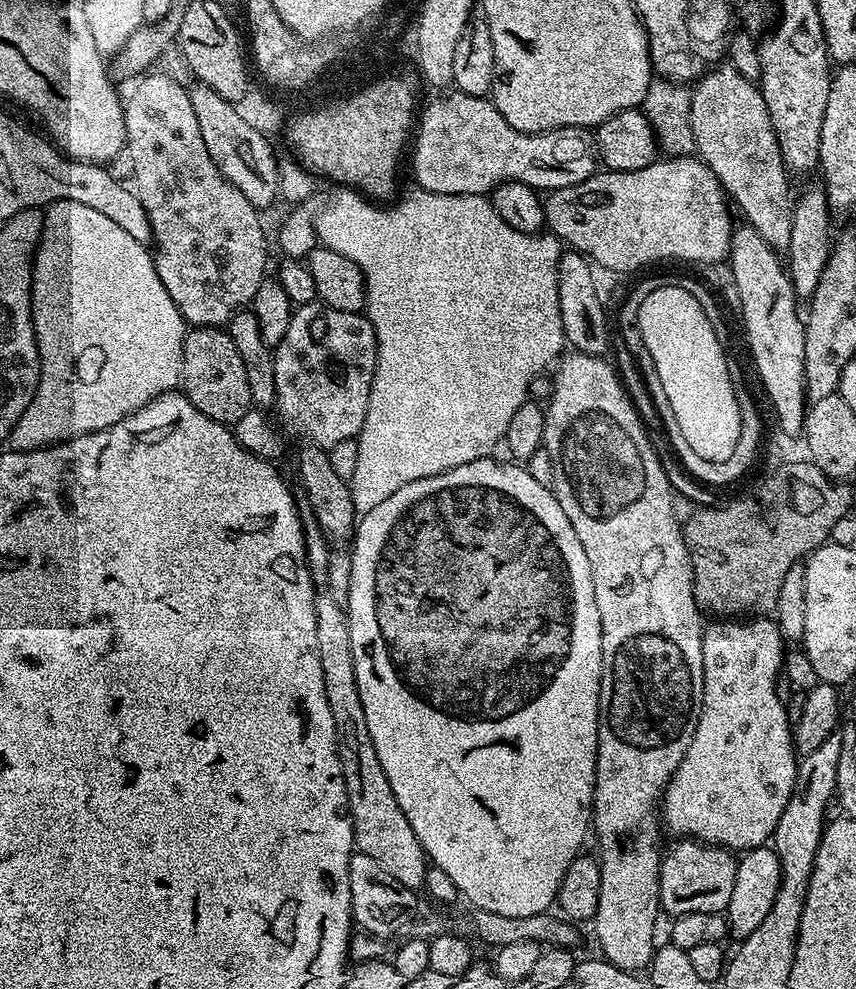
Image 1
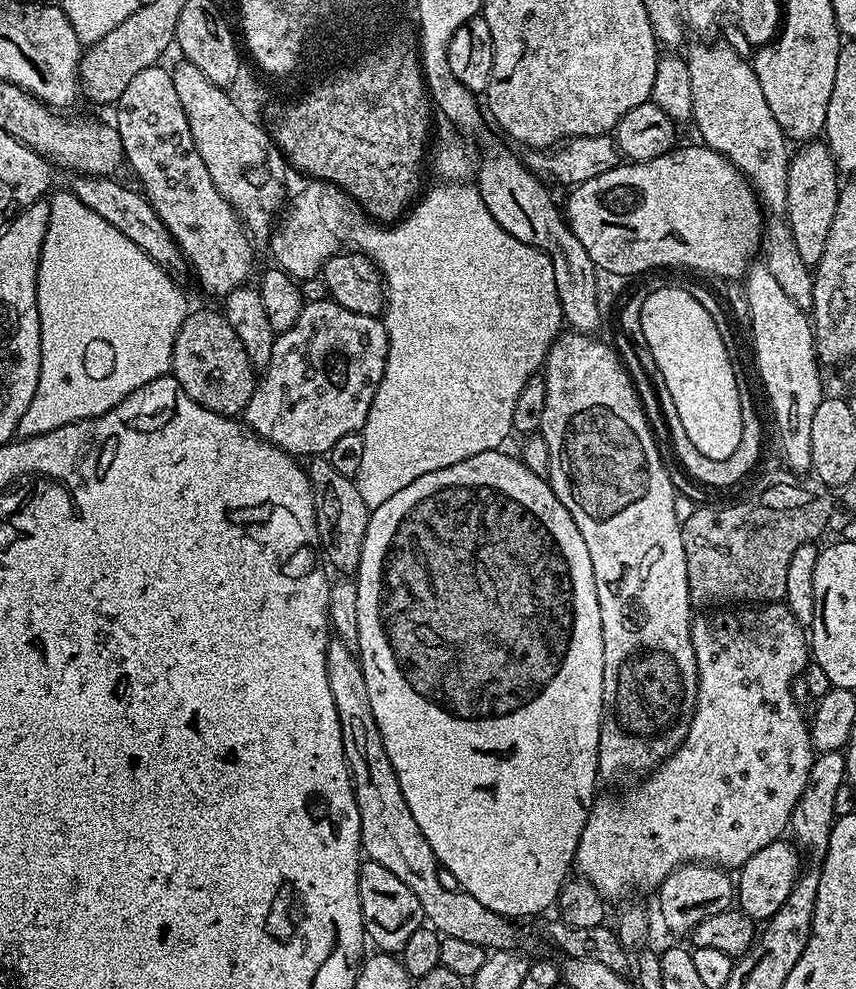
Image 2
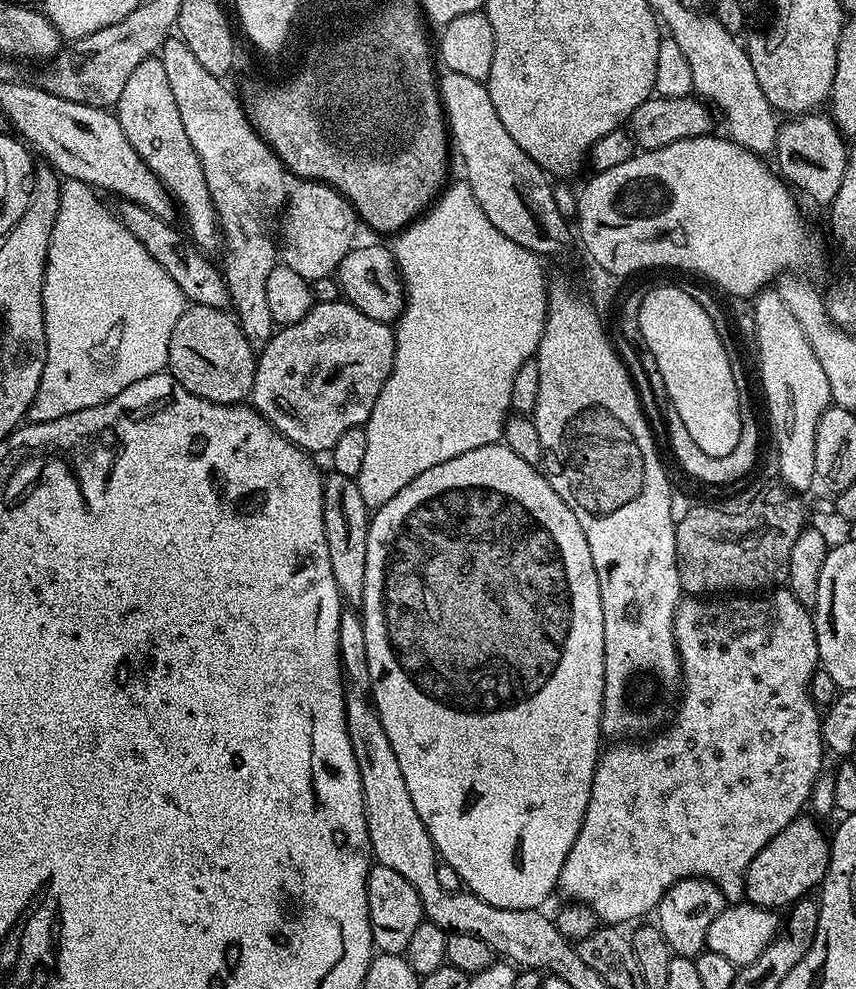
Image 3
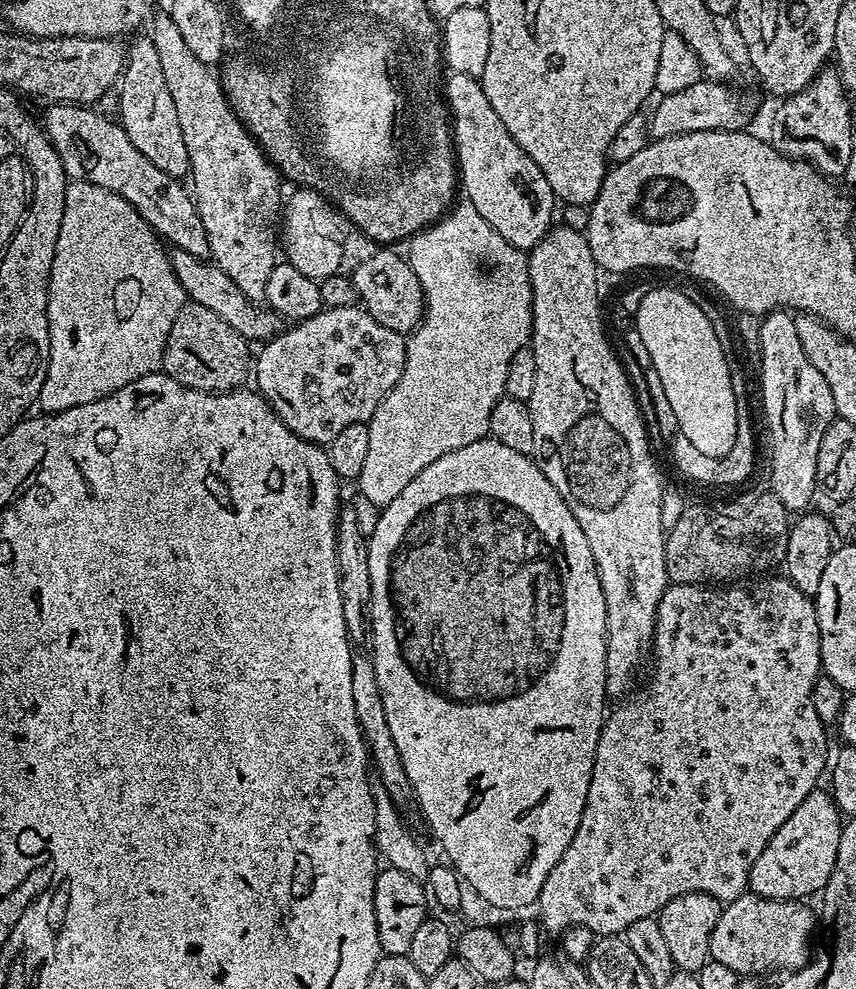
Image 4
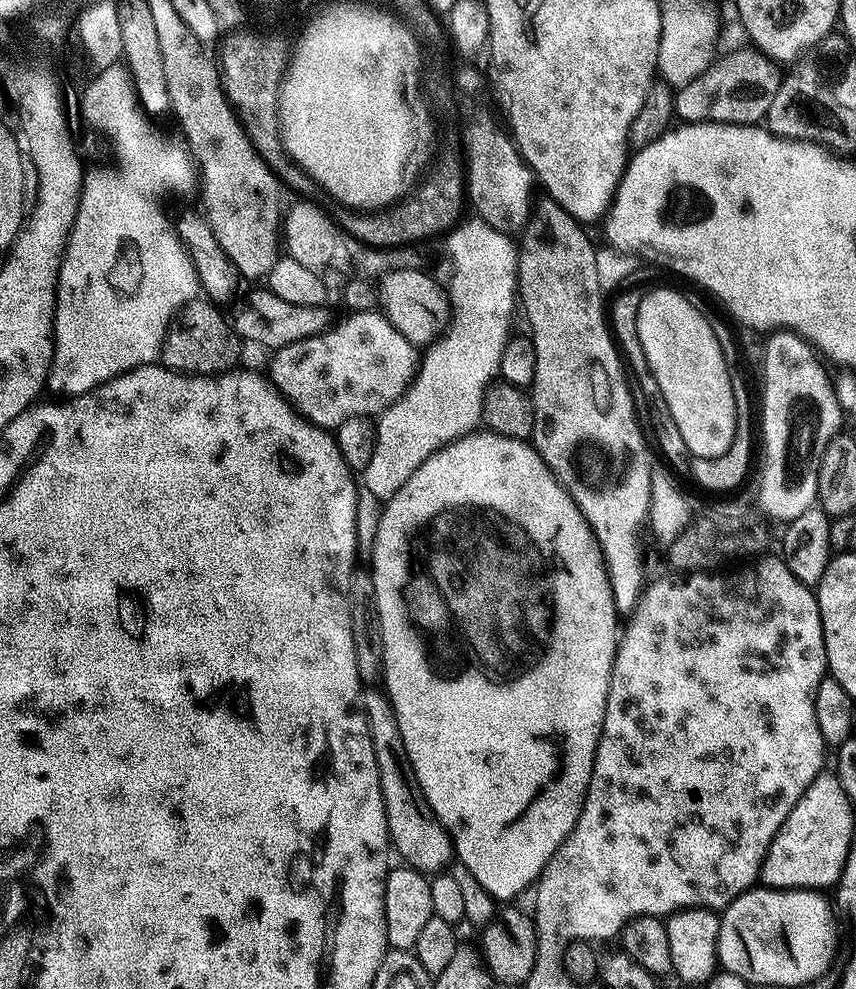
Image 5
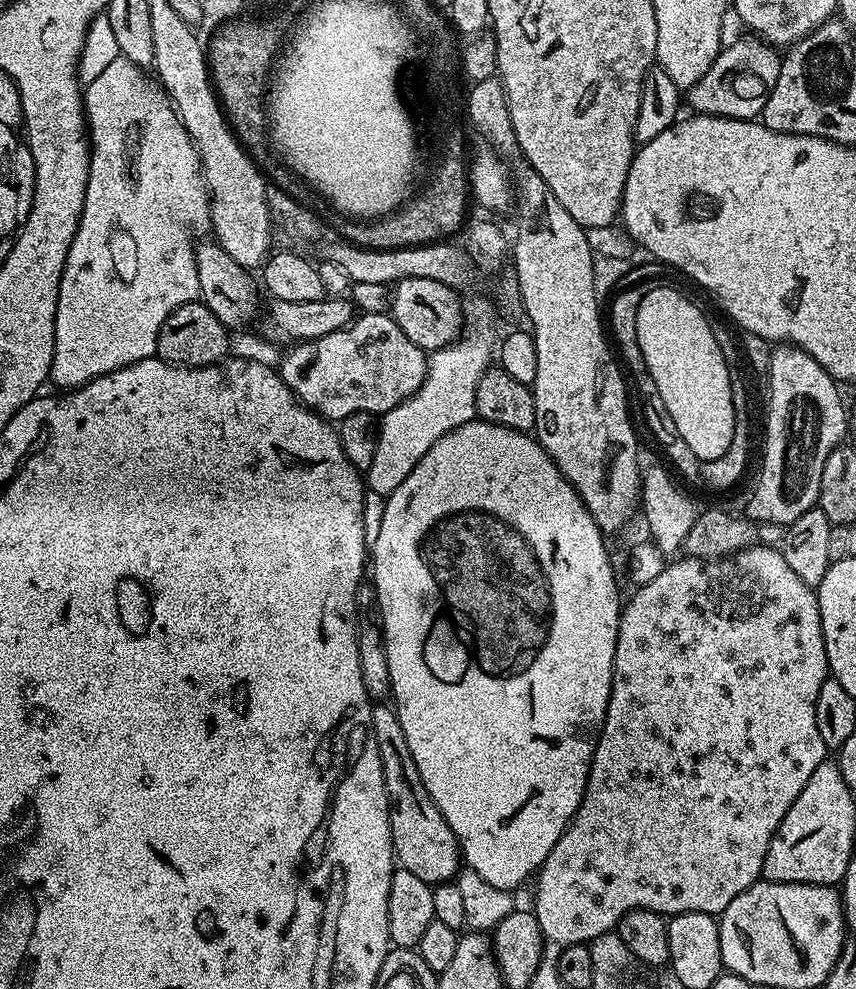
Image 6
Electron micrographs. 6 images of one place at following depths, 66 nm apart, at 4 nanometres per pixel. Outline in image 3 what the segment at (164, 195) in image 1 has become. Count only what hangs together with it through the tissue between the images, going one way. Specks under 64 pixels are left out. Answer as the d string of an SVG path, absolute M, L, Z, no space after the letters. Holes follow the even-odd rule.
M151 58L135 67L114 111L122 130L126 130L126 138L130 138L130 146L138 150L142 162L146 162L146 166L150 166L154 175L163 182L178 205L179 215L184 215L188 223L186 232L192 243L208 254L212 254L216 247L219 249L222 233L210 190L206 186L206 174L202 174L202 162L198 162L198 154L194 146L190 146L190 138L186 138L182 114L178 114L178 102L174 102L170 81L166 78L166 70L159 58Z

